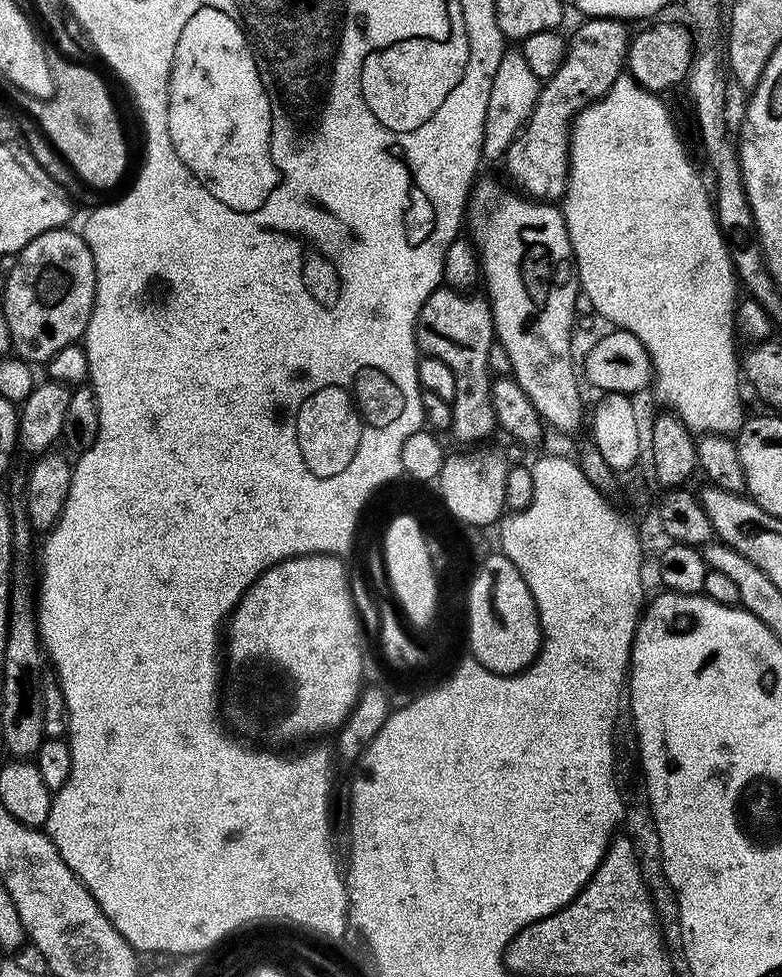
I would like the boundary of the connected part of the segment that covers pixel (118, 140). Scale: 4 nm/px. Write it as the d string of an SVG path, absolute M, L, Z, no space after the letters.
M64 62L54 72L52 95L47 100L29 99L27 115L39 124L48 140L81 181L92 188L112 188L128 168L128 140L116 113L116 104L104 80L80 62Z

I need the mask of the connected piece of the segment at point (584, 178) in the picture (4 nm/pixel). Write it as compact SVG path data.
M621 74L605 96L589 104L576 114L572 121L572 142L570 145L570 163L568 166L568 188L562 197L564 221L568 227L568 237L572 243L572 256L576 259L578 288L592 308L600 316L609 320L609 325L625 328L633 332L646 346L652 356L654 369L654 389L669 404L667 406L676 416L684 421L685 426L704 434L732 434L741 427L740 416L740 380L742 382L742 364L736 360L737 337L734 335L734 317L738 305L734 279L733 253L730 244L720 230L720 221L716 218L713 197L704 189L704 180L696 173L676 128L672 125L672 116L655 92L642 87L630 74Z

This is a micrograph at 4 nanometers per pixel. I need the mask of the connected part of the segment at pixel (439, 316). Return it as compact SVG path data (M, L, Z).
M441 286L426 298L416 319L416 347L424 356L434 356L454 370L456 383L455 407L472 408L472 416L453 415L450 436L461 440L461 445L476 446L487 438L498 425L492 401L493 375L488 371L490 346L494 343L492 308L483 295L468 295Z

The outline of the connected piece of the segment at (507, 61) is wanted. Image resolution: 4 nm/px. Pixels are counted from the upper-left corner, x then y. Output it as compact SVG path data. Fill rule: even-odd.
M505 51L502 62L498 62L498 74L494 74L494 82L490 88L490 102L486 108L486 126L484 127L483 159L499 161L512 145L524 123L530 118L537 98L540 97L542 82L530 70L530 62L526 62L523 51Z

